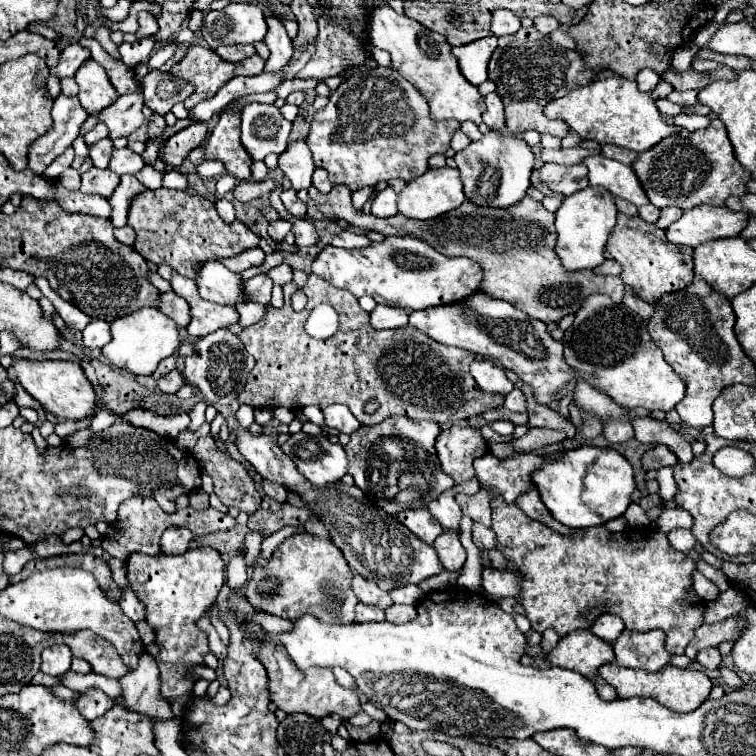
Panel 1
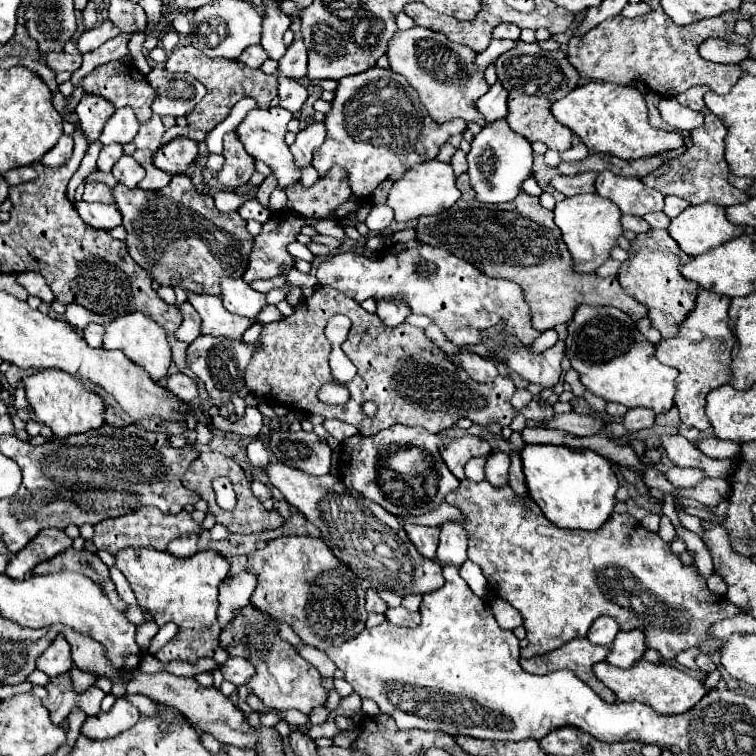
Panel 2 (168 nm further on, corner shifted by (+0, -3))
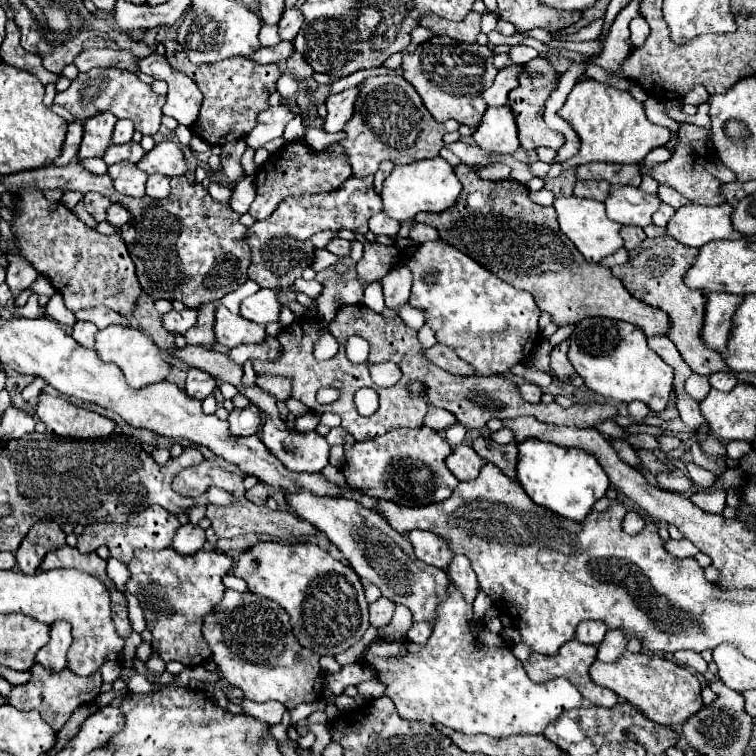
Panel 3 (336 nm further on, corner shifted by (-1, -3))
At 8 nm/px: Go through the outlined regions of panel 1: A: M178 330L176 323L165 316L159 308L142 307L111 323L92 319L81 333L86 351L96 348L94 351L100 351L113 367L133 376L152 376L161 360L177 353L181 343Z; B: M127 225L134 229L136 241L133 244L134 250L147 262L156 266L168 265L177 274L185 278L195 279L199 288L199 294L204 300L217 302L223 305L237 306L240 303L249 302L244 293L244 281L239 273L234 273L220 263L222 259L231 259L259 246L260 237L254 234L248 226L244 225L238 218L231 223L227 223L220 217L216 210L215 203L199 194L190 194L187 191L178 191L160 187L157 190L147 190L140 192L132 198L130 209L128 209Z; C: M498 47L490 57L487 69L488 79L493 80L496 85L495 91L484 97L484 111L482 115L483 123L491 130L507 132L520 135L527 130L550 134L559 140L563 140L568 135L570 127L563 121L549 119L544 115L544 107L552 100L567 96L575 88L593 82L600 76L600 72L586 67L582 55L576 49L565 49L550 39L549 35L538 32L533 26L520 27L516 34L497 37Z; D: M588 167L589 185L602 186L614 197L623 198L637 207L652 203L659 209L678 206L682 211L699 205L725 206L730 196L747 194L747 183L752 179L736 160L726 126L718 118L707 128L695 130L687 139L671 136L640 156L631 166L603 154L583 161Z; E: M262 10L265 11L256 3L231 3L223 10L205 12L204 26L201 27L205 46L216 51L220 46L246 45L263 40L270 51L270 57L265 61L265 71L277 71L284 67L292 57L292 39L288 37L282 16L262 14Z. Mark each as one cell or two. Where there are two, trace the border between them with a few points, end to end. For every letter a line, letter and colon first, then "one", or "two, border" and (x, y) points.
A: two, border (110, 323), (110, 339), (98, 350)
B: two, border (218, 261), (208, 260), (199, 269), (195, 278)
C: two, border (495, 91), (503, 104), (506, 131)
D: two, border (632, 167), (641, 188), (650, 202)
E: two, border (266, 14), (264, 17), (266, 32), (263, 41)

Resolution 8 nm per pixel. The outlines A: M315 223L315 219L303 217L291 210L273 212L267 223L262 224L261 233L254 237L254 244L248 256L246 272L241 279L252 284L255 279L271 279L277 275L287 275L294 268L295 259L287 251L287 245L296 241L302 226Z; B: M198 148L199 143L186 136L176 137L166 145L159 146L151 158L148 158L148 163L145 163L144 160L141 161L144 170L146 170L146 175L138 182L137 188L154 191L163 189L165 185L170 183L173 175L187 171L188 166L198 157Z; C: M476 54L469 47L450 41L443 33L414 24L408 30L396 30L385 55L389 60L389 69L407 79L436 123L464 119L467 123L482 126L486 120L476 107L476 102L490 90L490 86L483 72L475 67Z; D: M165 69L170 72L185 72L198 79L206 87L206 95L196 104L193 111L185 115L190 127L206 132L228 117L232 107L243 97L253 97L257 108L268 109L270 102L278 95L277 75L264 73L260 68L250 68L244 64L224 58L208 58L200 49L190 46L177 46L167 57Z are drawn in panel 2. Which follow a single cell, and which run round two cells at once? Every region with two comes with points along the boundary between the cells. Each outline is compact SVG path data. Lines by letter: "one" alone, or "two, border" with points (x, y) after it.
A: one
B: two, border (151, 157), (154, 165), (172, 175)
C: one
D: one

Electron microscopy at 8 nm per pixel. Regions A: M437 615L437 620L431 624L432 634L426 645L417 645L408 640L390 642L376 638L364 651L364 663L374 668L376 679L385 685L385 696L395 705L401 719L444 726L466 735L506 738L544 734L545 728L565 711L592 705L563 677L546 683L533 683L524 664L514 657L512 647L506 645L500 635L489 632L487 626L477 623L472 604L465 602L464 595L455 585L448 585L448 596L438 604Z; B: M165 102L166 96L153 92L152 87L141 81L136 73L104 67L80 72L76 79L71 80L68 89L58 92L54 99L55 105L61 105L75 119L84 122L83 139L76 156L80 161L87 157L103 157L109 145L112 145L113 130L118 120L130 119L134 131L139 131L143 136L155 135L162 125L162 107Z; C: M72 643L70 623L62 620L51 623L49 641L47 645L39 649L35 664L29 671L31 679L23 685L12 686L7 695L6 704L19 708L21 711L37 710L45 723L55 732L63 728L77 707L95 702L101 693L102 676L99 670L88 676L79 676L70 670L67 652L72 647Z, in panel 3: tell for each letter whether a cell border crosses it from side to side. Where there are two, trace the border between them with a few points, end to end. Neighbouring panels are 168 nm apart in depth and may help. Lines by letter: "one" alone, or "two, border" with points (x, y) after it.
A: one
B: two, border (118, 119), (111, 112), (103, 111), (83, 121)
C: two, border (35, 662), (53, 670), (59, 670), (67, 666)

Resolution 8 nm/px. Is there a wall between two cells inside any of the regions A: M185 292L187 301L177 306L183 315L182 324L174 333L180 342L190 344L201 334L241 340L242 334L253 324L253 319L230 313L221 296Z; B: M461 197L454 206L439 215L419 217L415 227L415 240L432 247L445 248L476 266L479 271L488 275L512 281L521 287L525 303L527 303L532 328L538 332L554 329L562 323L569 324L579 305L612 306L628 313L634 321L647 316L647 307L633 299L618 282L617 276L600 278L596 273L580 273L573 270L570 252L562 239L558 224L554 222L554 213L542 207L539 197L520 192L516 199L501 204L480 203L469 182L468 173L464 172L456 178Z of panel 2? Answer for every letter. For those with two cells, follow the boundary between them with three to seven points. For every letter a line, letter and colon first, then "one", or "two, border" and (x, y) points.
A: two, border (187, 300), (199, 315), (200, 326), (198, 329), (201, 333)
B: one

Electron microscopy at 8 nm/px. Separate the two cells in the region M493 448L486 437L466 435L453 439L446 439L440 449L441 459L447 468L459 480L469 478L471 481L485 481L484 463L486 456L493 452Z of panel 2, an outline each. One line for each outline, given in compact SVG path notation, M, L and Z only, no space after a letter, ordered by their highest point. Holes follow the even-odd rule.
M466 435L453 439L446 439L440 449L441 459L447 468L459 480L465 478L464 467L473 457L486 457L493 448L486 437Z
M473 457L466 463L464 467L465 478L469 478L471 481L485 481L484 475L484 463L486 463L486 457Z

